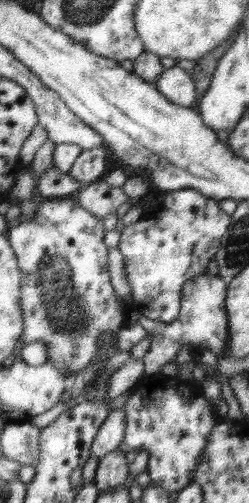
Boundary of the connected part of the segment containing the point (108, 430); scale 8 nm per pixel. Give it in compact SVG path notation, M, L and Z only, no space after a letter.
M114 409L100 426L99 434L92 442L91 455L101 459L106 453L118 449L122 438L124 438L124 422L126 413L124 409Z

